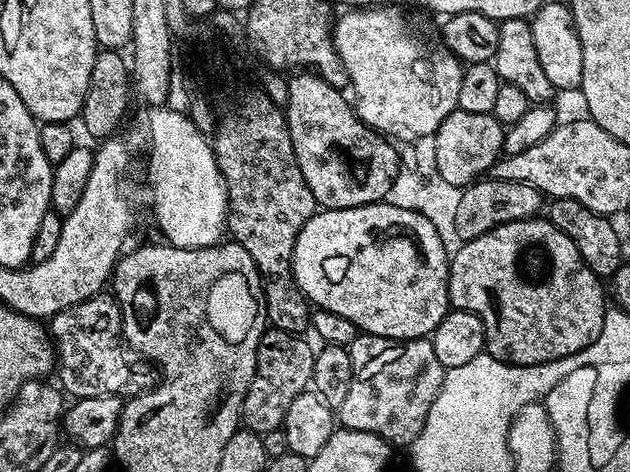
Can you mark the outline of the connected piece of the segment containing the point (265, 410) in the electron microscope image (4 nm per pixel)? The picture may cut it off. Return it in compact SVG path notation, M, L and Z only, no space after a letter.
M266 329L259 340L255 376L245 393L241 405L241 421L244 429L253 434L268 436L285 425L287 408L291 408L295 396L306 393L313 381L314 347L309 347L297 332Z

